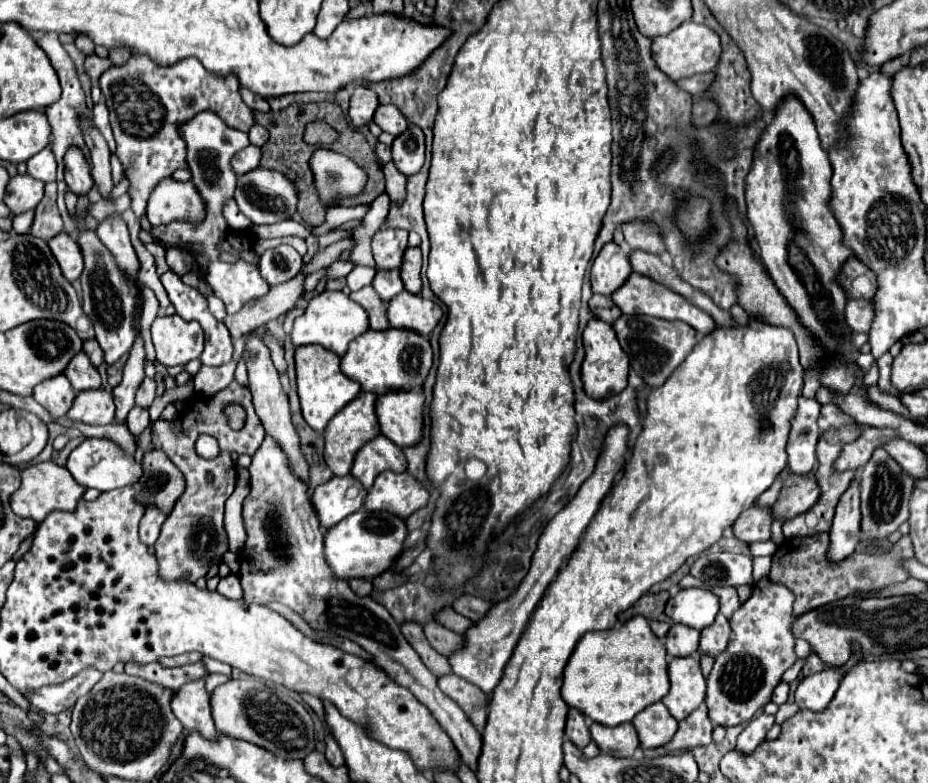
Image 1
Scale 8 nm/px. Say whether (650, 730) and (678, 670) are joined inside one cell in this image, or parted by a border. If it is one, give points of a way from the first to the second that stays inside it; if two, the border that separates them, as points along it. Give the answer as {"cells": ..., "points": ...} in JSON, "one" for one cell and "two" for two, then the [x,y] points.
{"cells":"two","points":[[662,702],[667,706],[667,709],[671,712],[671,715],[673,715],[673,717],[675,717],[675,719],[678,722]]}

